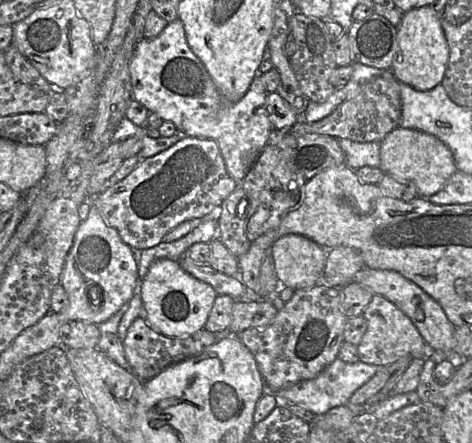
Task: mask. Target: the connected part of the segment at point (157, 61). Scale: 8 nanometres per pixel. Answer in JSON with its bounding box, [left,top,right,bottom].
[129,19,274,184]

